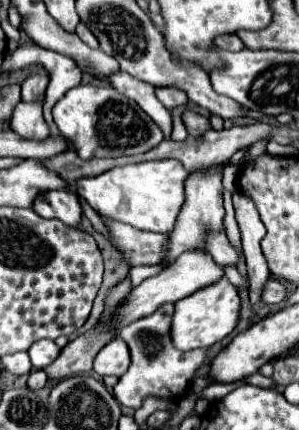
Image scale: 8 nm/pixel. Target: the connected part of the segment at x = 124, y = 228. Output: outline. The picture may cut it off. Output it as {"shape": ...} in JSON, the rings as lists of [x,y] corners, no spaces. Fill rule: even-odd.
{"shape":[[[103,218],[115,238],[117,246],[125,252],[127,266],[139,264],[159,264],[167,256],[169,234],[155,234],[155,232],[139,232],[129,224],[119,224],[115,220]]]}

